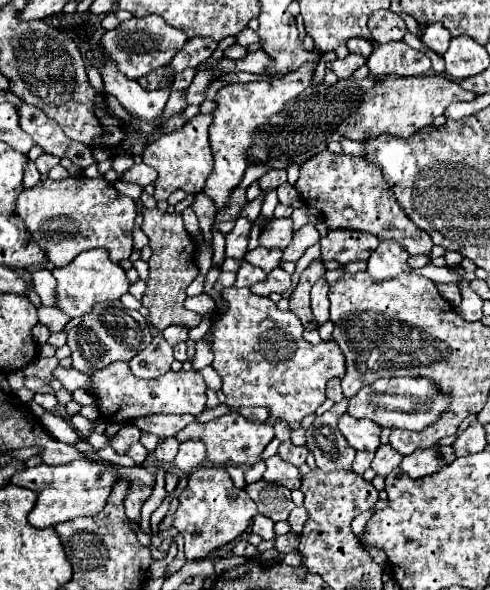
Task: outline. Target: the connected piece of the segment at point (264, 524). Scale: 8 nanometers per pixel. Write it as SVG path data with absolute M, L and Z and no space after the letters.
M256 516L254 518L254 524L252 524L252 532L254 534L258 534L262 540L274 540L274 530L272 530L272 526L274 526L274 522L272 520L268 520L266 516Z

